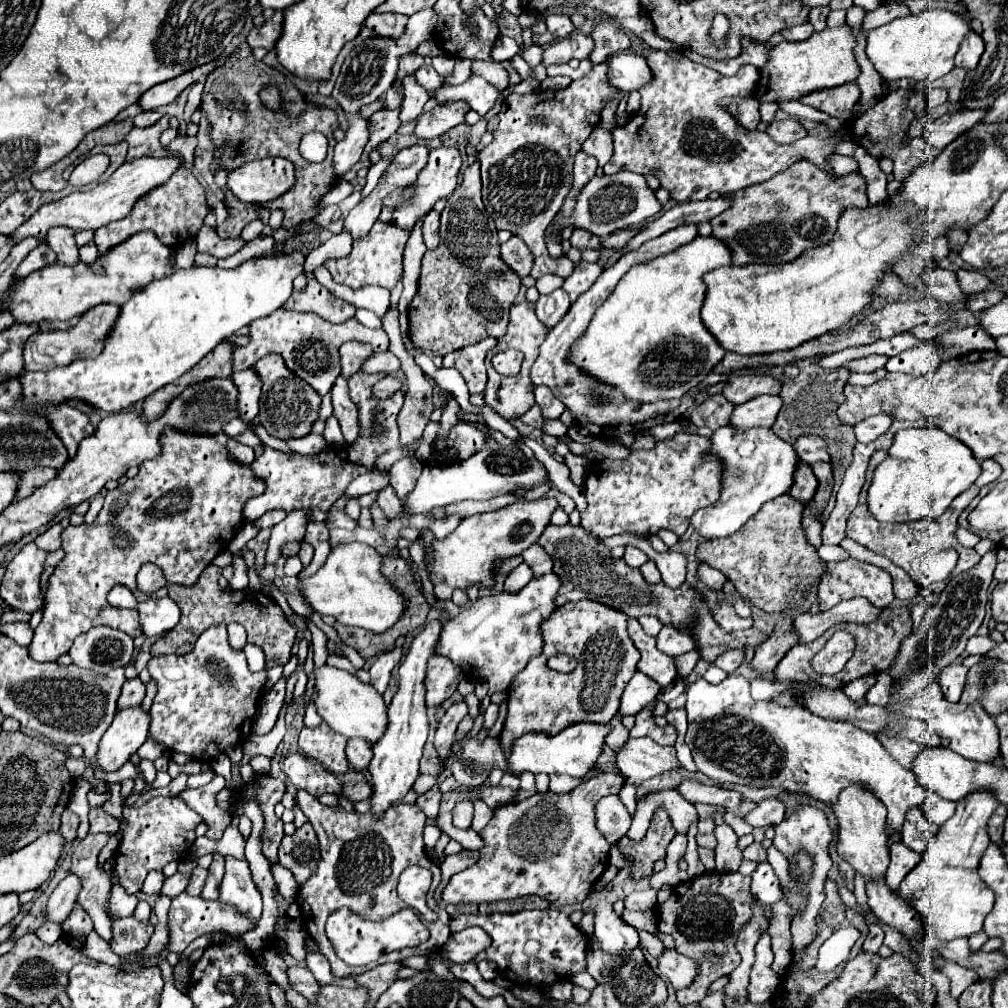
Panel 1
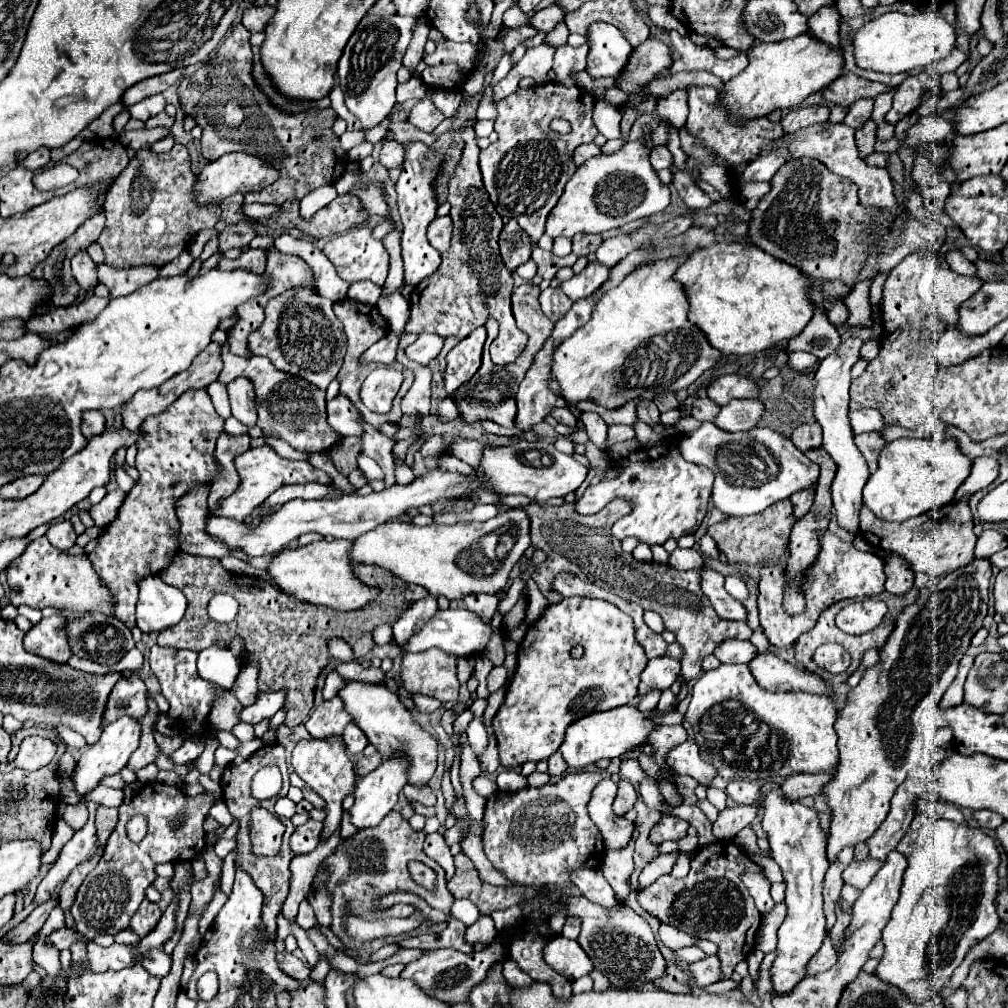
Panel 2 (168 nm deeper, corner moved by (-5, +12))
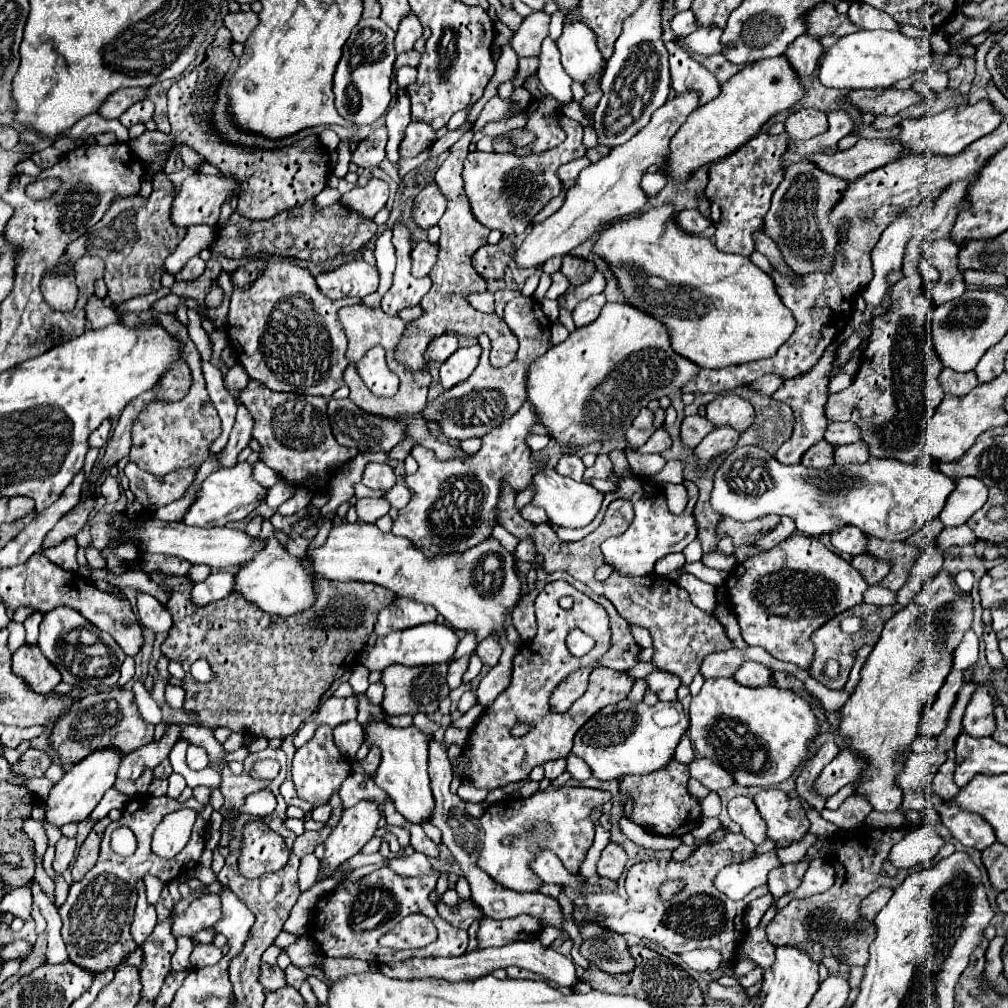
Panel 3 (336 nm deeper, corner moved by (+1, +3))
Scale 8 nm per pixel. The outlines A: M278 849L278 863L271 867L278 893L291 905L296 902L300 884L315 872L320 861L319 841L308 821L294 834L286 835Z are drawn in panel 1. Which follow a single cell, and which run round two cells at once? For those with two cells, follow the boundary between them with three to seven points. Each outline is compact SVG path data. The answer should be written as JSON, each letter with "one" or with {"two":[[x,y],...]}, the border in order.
{"A":{"two":[[277,863],[286,867],[299,884]]}}

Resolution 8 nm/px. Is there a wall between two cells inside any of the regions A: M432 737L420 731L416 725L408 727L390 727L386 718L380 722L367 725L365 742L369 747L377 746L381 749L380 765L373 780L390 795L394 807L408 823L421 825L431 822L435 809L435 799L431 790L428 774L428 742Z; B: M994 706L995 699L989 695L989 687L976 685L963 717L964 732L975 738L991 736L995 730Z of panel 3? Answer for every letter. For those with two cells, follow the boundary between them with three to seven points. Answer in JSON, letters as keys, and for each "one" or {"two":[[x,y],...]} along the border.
{"A":"one","B":"one"}

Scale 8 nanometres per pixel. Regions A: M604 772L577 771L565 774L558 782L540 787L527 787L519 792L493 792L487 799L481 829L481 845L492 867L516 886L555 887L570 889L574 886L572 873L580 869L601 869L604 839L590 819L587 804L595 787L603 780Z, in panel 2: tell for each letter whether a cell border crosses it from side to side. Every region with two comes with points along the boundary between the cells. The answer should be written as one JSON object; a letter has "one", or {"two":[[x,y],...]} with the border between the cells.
{"A":"one"}

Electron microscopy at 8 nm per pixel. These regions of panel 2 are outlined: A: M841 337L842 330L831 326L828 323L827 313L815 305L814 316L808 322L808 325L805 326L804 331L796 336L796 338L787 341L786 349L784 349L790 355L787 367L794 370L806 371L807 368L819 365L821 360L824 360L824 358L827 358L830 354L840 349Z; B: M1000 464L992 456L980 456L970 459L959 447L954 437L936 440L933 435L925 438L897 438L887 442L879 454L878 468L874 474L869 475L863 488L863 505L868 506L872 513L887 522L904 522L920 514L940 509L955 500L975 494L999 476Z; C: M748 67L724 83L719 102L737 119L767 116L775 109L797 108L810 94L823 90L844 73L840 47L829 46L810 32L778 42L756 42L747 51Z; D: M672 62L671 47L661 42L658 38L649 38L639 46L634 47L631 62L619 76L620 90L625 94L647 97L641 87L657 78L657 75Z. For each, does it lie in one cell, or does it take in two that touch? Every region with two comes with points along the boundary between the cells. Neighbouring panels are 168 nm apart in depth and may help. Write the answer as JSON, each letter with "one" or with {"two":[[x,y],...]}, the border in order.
{"A":{"two":[[789,353],[797,350],[810,351],[820,360]]},"B":{"two":[[973,459],[970,473],[954,494],[956,497]]},"C":"one","D":"one"}

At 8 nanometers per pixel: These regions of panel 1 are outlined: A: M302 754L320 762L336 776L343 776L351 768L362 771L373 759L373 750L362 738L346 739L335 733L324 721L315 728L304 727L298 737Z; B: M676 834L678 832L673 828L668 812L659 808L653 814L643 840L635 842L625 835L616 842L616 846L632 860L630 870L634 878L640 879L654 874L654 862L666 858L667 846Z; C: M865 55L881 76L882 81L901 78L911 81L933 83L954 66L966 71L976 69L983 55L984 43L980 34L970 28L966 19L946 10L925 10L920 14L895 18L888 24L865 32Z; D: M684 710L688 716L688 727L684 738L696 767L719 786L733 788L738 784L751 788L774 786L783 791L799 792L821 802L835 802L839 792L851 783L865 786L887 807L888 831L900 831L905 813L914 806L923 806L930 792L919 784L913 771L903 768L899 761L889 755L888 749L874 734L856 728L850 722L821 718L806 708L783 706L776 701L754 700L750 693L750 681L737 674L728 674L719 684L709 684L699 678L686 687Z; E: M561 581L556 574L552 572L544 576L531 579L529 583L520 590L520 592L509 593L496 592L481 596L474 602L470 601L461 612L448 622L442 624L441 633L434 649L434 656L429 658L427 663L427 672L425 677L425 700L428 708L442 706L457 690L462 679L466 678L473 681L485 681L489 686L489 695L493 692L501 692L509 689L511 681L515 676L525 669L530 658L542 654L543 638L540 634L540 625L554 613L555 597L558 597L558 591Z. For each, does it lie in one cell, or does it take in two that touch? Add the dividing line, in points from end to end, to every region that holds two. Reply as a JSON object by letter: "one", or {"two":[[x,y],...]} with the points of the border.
{"A":{"two":[[347,739],[344,745],[344,756],[351,767]]},"B":"one","C":{"two":[[971,32],[960,42],[958,50],[954,54],[954,65]]},"D":"one","E":{"two":[[434,655],[443,655],[449,659],[461,670],[465,677]]}}

